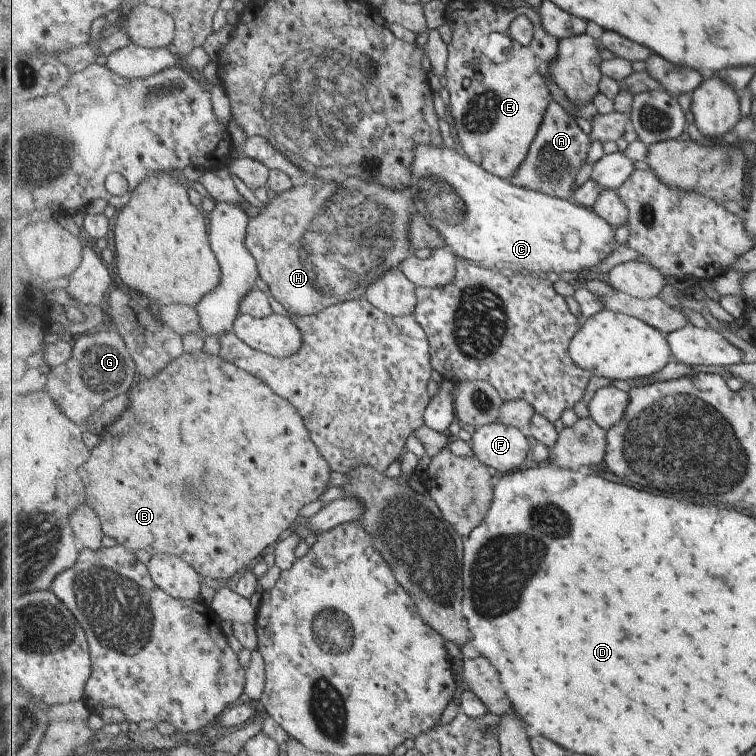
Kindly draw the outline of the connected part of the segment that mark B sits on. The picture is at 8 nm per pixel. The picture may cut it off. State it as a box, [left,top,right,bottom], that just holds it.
[80,350,332,581]

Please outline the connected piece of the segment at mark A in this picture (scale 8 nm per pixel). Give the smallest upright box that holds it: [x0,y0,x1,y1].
[509,102,592,200]

